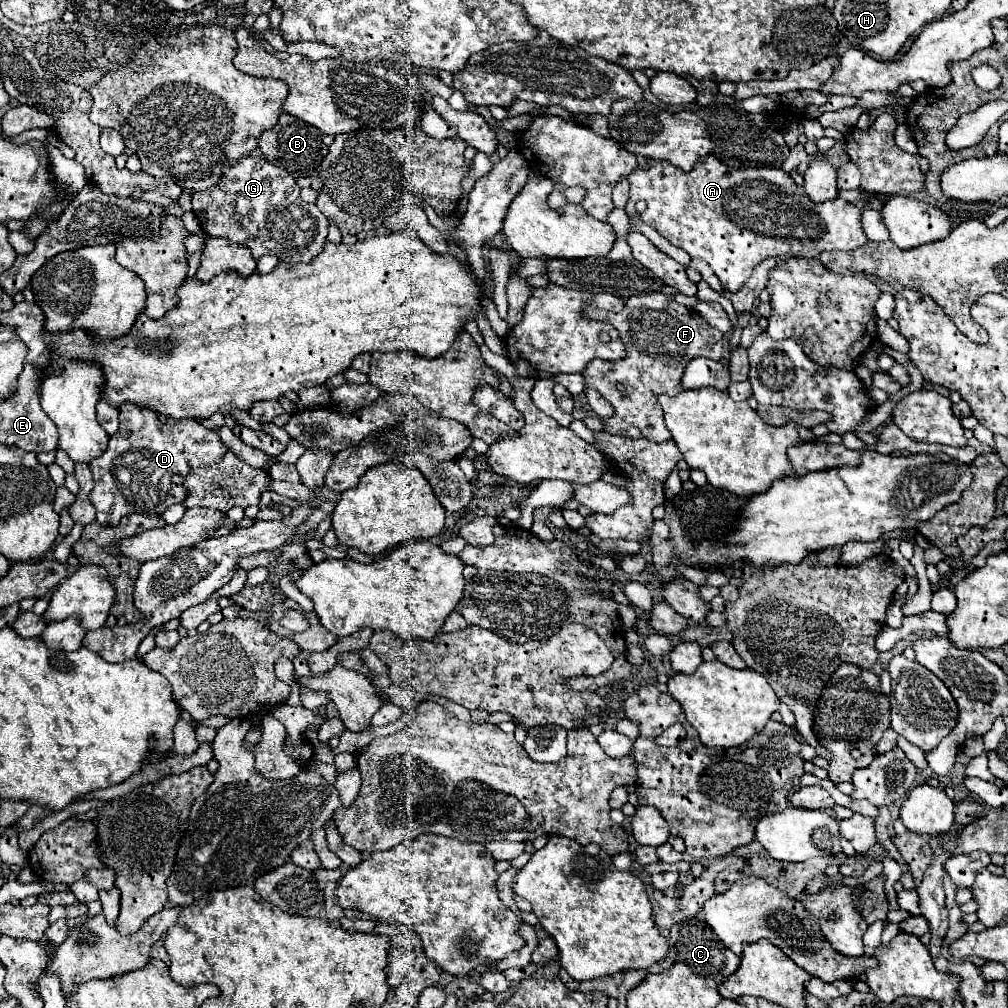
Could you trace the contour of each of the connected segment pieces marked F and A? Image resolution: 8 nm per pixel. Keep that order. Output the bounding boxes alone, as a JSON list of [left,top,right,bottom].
[[582,293,723,441],[625,155,869,293]]

